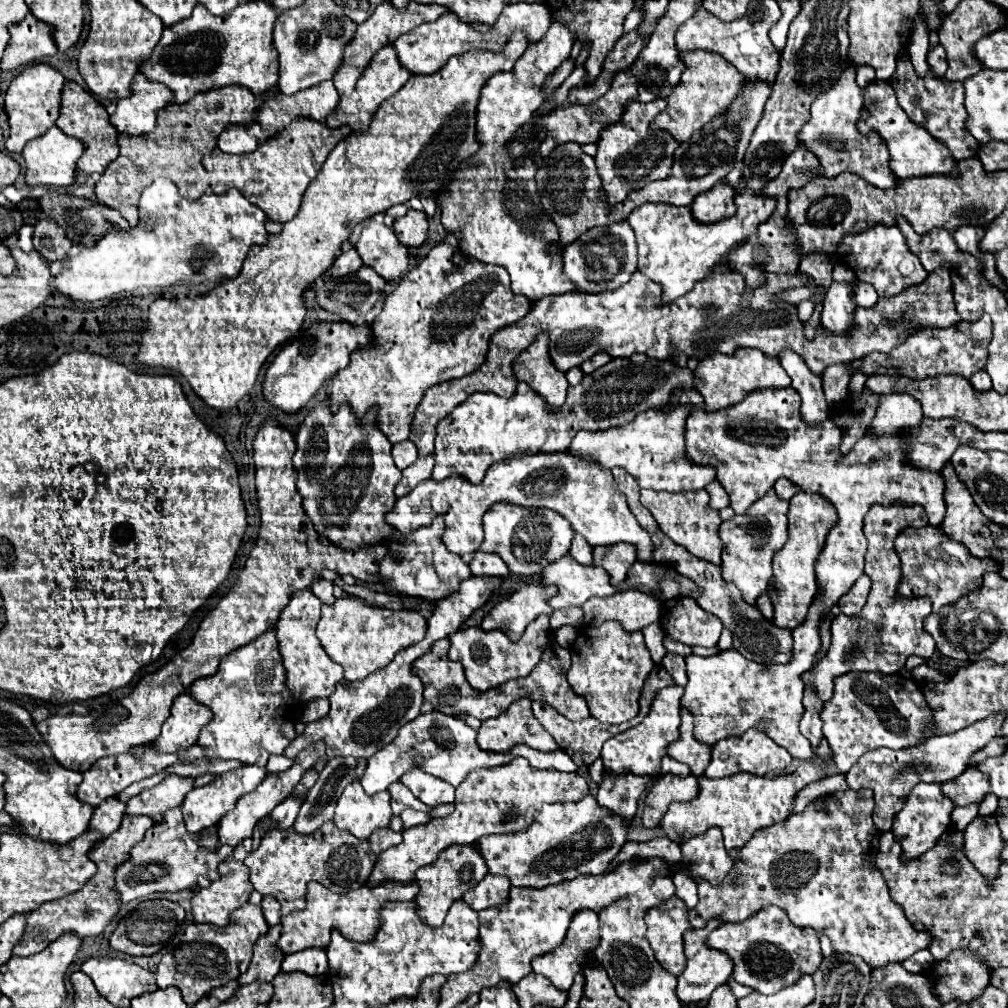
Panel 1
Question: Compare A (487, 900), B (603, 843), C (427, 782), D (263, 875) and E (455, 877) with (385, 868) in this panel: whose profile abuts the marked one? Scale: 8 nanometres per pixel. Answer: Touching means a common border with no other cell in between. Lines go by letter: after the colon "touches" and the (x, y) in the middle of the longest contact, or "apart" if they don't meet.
A: apart
B: touches (533, 819)
C: touches (454, 795)
D: touches (380, 854)
E: touches (437, 856)

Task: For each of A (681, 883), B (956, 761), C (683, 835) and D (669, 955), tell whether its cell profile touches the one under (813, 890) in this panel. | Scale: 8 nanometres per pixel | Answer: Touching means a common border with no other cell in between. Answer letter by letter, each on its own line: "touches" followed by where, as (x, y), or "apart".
A: touches (697, 894)
B: touches (874, 804)
C: touches (756, 831)
D: touches (689, 919)

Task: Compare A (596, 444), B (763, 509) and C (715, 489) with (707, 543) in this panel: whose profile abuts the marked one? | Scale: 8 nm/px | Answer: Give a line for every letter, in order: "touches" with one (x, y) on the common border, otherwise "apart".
A: touches (671, 492)
B: touches (721, 543)
C: touches (708, 501)

